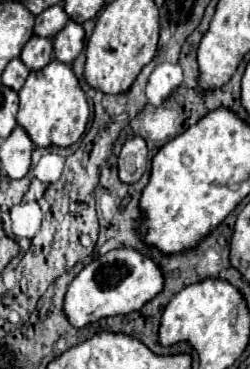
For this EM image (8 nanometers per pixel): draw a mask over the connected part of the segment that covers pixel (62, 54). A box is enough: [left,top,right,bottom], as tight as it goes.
[54,21,84,65]

